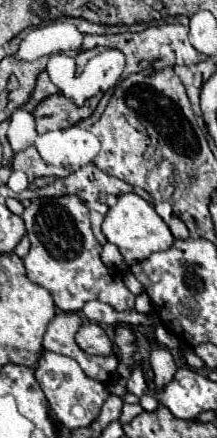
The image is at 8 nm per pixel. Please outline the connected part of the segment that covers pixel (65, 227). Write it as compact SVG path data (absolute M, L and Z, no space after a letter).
M76 195L32 199L24 209L30 251L24 257L26 275L32 283L50 291L54 303L62 311L80 311L86 301L102 301L116 311L132 311L134 295L122 283L116 269L106 267L100 259L102 245L94 239L86 203Z

